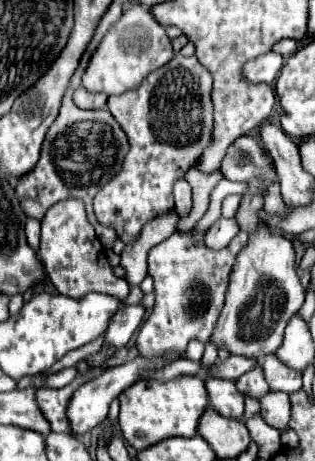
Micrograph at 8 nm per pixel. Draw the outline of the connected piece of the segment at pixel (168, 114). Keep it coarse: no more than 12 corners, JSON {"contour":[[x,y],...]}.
{"contour":[[175,55],[109,97],[123,169],[95,195],[123,243],[175,207],[213,129],[211,73]]}

